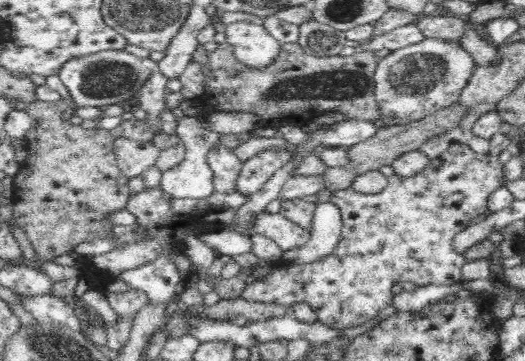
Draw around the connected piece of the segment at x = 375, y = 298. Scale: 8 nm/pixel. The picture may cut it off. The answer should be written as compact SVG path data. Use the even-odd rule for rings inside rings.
M468 142L465 143L452 143L440 156L434 157L427 162L427 165L417 175L412 177L397 177L395 173L387 178L389 181L387 188L377 194L362 194L354 191L352 188L341 189L335 191L331 195L330 203L335 204L339 208L340 216L342 219L342 235L335 253L327 255L325 259L321 261L315 261L315 263L309 265L293 265L290 263L284 263L282 260L273 261L273 271L255 281L255 283L249 283L242 289L239 297L243 300L250 302L262 302L263 304L279 304L283 307L291 308L294 303L305 301L311 309L316 313L316 319L320 322L326 323L330 327L337 330L345 330L352 327L357 327L367 323L369 319L377 318L377 315L387 309L389 305L393 306L393 294L391 289L395 283L401 283L404 281L410 281L418 287L425 287L425 285L455 285L457 282L461 282L462 279L462 267L466 262L463 255L459 255L452 246L452 241L456 233L462 232L471 223L472 219L479 217L479 215L488 214L488 202L489 197L493 191L496 191L499 187L506 186L505 166L499 161L498 155L491 155L491 153L480 154L471 149Z

